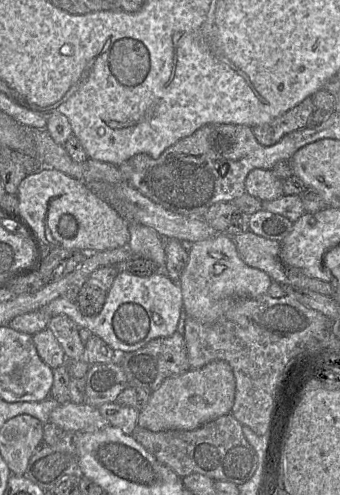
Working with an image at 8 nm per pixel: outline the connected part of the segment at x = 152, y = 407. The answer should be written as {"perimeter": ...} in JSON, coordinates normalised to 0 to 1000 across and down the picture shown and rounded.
{"perimeter":[[[656,727],[559,745],[485,766],[444,792],[435,816],[409,830],[403,859],[447,873],[574,869],[679,832],[691,802],[691,762],[679,739]]]}

